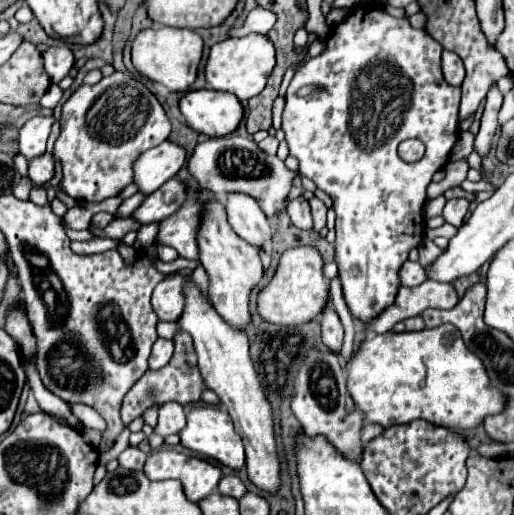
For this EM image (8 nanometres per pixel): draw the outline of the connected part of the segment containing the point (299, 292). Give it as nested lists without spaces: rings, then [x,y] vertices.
[[[291,248],[283,252],[271,282],[257,296],[257,312],[263,320],[279,326],[303,324],[307,320],[315,320],[321,308],[329,300],[329,282],[323,278],[323,260],[321,254],[311,248]]]

